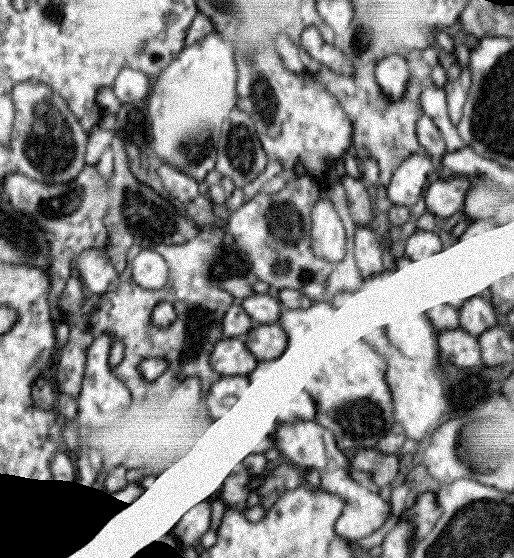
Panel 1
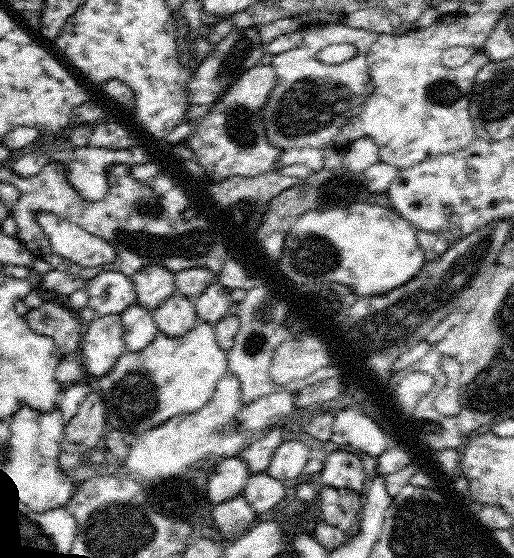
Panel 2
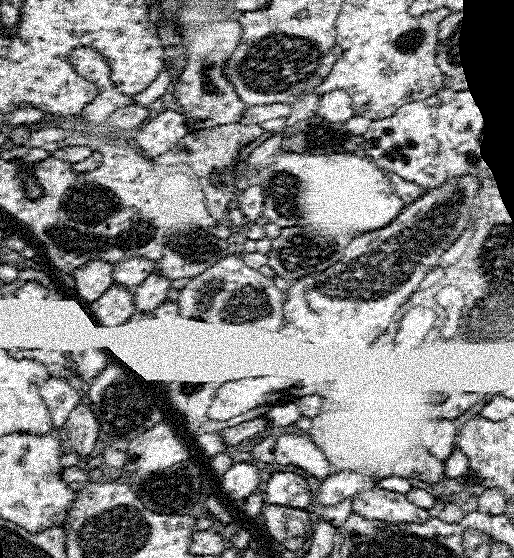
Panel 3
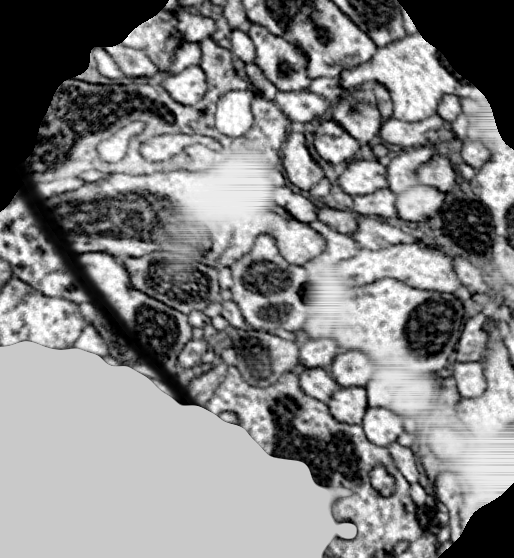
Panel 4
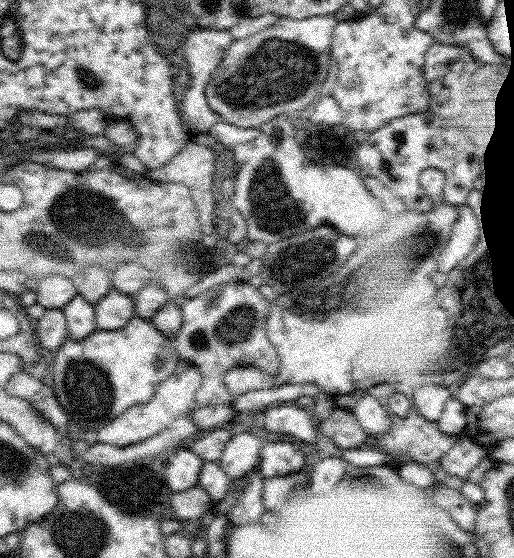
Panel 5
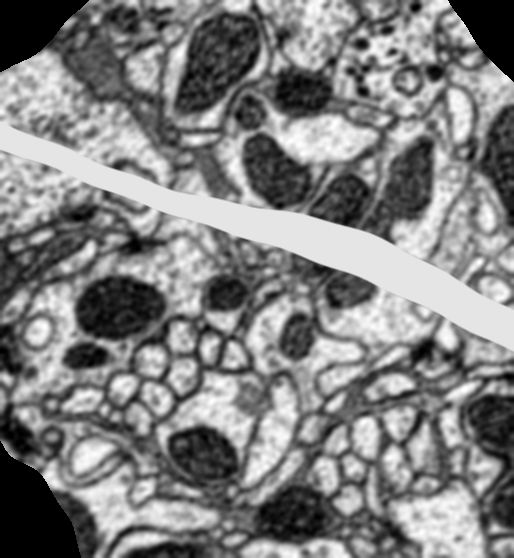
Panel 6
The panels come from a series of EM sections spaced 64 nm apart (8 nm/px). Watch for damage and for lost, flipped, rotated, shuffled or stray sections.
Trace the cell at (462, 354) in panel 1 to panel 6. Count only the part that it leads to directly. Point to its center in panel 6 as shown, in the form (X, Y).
(325, 477)

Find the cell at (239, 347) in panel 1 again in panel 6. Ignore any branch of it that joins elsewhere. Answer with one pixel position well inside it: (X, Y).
(152, 359)

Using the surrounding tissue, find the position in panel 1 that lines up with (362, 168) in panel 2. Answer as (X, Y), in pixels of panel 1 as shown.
(114, 96)

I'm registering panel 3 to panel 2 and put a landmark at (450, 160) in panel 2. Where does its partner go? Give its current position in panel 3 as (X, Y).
(420, 112)

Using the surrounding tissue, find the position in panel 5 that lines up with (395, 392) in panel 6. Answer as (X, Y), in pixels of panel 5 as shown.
(292, 424)

